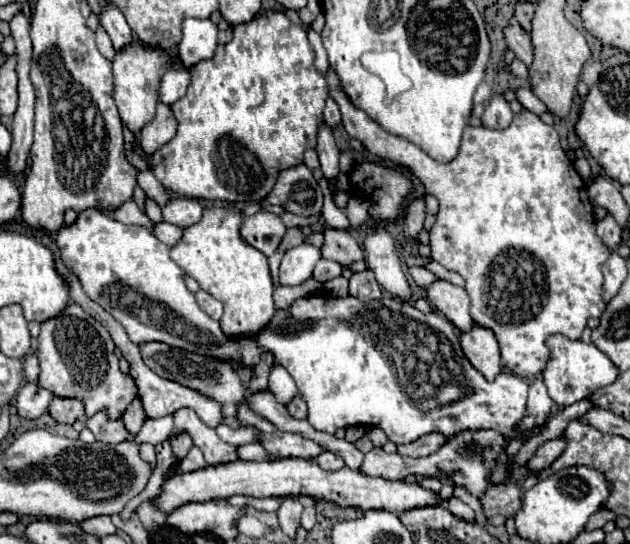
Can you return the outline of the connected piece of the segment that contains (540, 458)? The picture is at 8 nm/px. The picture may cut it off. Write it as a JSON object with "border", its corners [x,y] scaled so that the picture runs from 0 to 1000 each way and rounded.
{"border":[[[883,803],[883,807],[876,807],[876,811],[860,814],[860,818],[851,825],[848,840],[835,851],[835,858],[844,862],[844,866],[860,866],[860,862],[873,858],[873,855],[889,840],[889,833],[895,829],[895,822],[898,822],[895,803]]]}

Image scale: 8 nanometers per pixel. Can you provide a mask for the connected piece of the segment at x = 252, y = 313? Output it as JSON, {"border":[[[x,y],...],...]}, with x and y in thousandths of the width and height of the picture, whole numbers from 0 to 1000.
{"border":[[[327,381],[324,399],[292,421],[292,436],[270,458],[270,472],[302,506],[317,528],[356,557],[349,601],[359,619],[381,627],[384,619],[406,619],[425,590],[438,579],[435,524],[425,506],[425,476],[410,458],[397,454],[381,436],[384,399],[362,381]]]}

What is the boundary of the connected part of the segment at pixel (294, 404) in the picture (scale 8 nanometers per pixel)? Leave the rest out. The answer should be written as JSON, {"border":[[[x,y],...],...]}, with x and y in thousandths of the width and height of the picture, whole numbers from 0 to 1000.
{"border":[[[476,726],[463,730],[463,737],[457,737],[454,752],[457,752],[457,759],[463,759],[463,767],[470,767],[470,770],[486,770],[486,767],[489,767],[489,748],[483,744],[483,733],[479,733]]]}

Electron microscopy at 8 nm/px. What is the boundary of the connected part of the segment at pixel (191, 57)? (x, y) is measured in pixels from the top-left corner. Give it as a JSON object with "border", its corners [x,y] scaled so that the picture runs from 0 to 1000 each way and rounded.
{"border":[[[295,35],[289,53],[292,68],[283,83],[283,97],[295,127],[321,108],[340,105],[346,86],[346,50],[333,35]]]}

